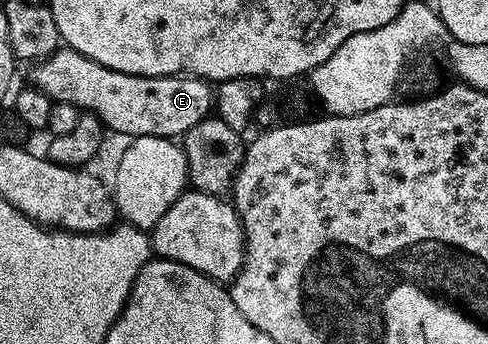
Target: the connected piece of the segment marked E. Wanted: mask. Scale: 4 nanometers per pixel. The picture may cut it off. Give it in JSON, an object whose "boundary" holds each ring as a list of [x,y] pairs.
{"boundary":[[[59,47],[52,55],[37,62],[30,73],[29,84],[44,91],[50,100],[72,103],[87,113],[95,113],[103,126],[114,133],[123,133],[126,139],[140,136],[158,136],[181,139],[196,123],[211,116],[216,105],[216,93],[211,82],[200,77],[145,77],[135,73],[116,71],[88,59],[80,51]]]}

